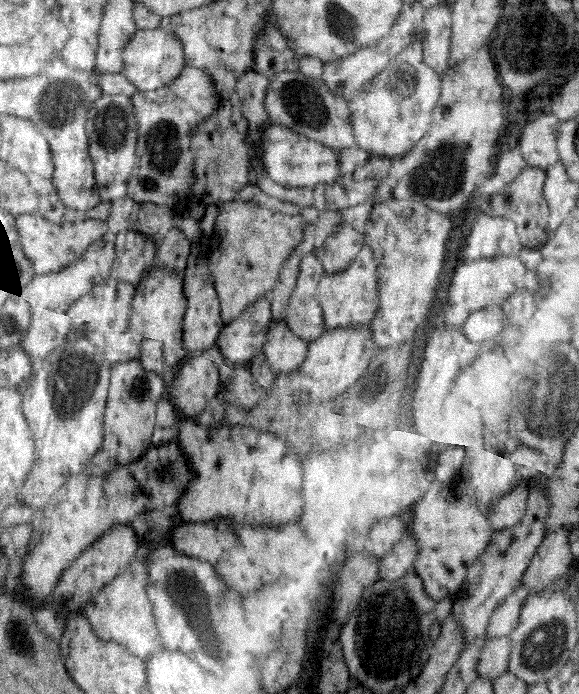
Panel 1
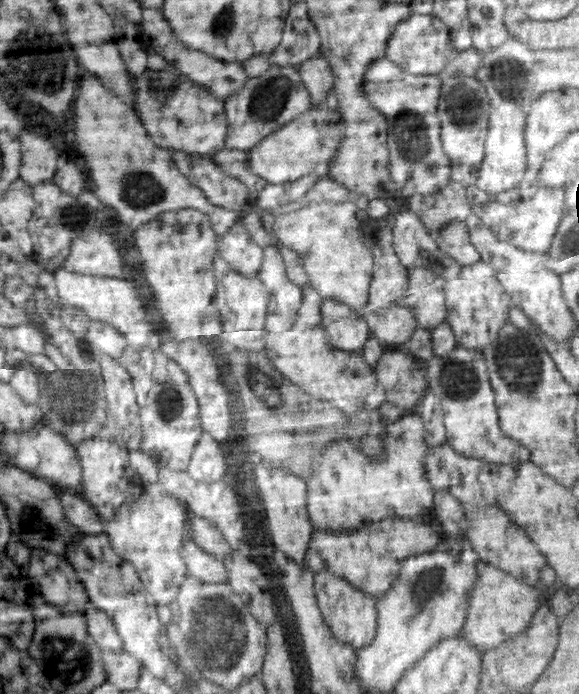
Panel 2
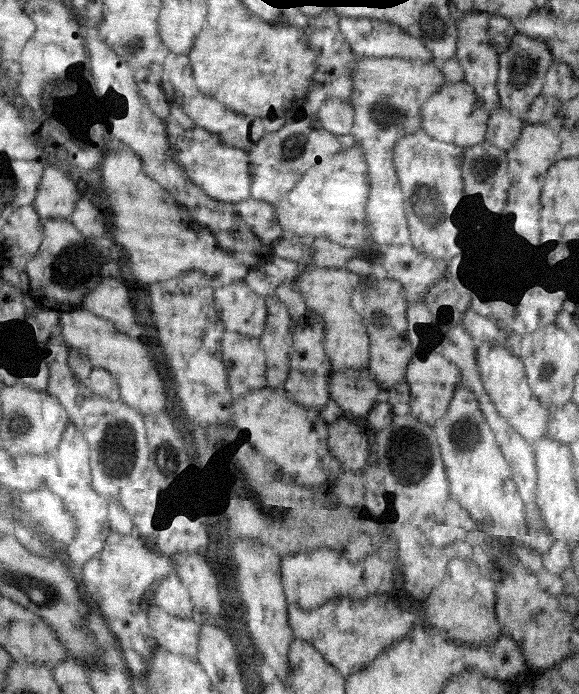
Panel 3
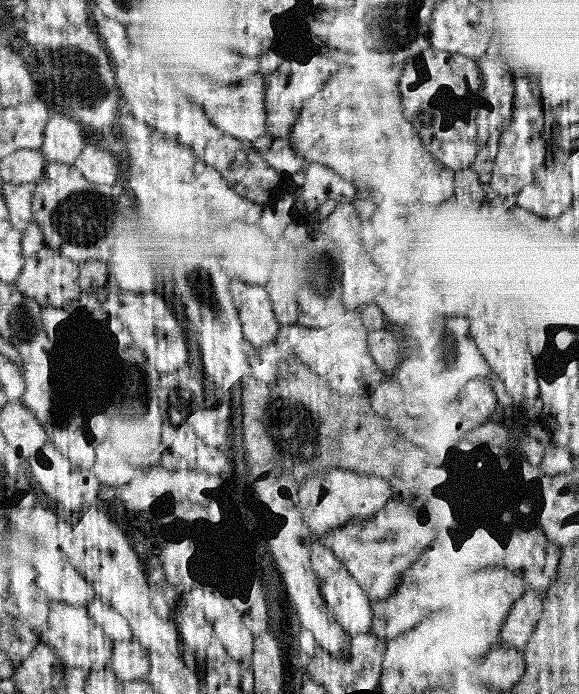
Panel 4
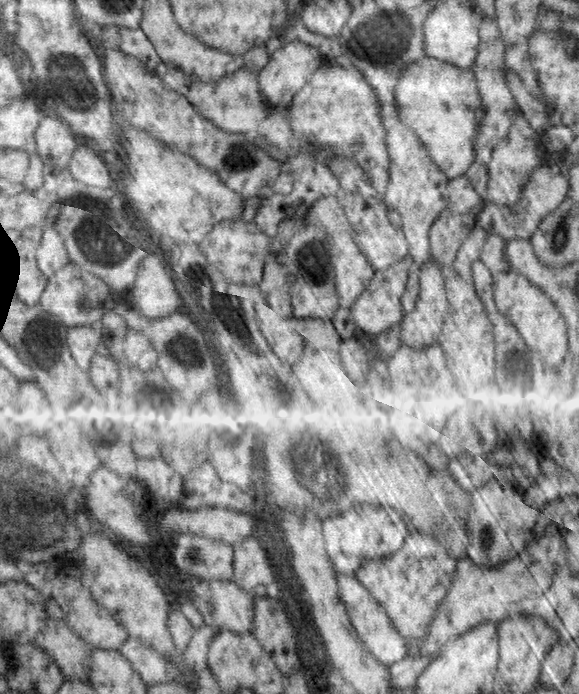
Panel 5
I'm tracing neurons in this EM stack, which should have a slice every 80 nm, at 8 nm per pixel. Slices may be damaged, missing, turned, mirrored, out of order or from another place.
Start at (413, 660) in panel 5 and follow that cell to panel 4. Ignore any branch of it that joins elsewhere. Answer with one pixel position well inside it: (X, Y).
(349, 684)

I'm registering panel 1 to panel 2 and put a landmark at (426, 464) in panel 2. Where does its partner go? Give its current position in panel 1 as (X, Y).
(176, 470)

